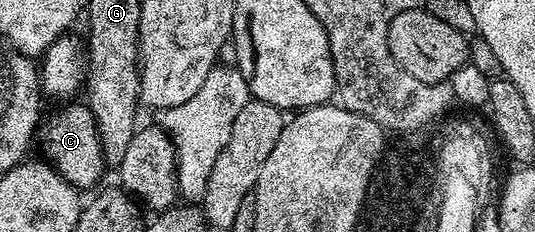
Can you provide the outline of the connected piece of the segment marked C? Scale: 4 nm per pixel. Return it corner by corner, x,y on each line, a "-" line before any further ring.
65,103
58,113
49,117
49,122
44,125
39,133
39,145
44,160
56,169
64,181
70,181
73,188
78,191
89,189
101,177
101,172
107,169
106,162
101,155
101,136
97,133
95,123
89,106
84,103

